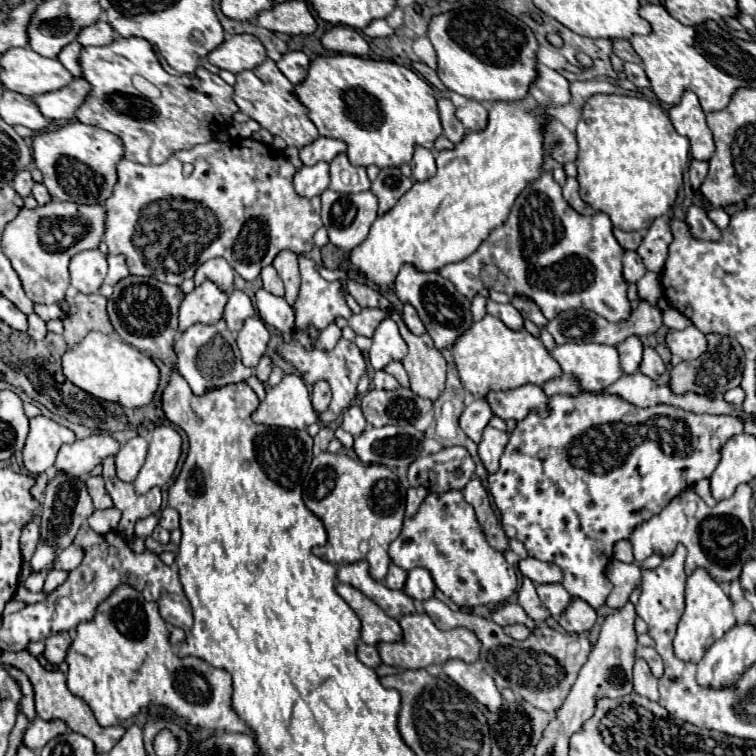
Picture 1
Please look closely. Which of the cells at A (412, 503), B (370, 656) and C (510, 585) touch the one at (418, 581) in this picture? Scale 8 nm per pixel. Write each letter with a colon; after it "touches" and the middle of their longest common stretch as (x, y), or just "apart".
A: apart
B: apart
C: touches (427, 571)

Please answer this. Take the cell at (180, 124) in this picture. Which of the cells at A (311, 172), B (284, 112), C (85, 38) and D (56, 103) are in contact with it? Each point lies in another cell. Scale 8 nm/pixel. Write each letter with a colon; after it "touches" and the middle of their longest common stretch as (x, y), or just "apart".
A: apart
B: touches (233, 99)
C: touches (100, 45)
D: touches (87, 94)

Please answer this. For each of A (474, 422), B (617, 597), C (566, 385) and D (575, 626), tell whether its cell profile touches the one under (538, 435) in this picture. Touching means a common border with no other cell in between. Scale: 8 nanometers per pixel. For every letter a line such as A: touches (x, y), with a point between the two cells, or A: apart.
A: apart
B: touches (608, 580)
C: touches (567, 394)
D: touches (585, 601)

